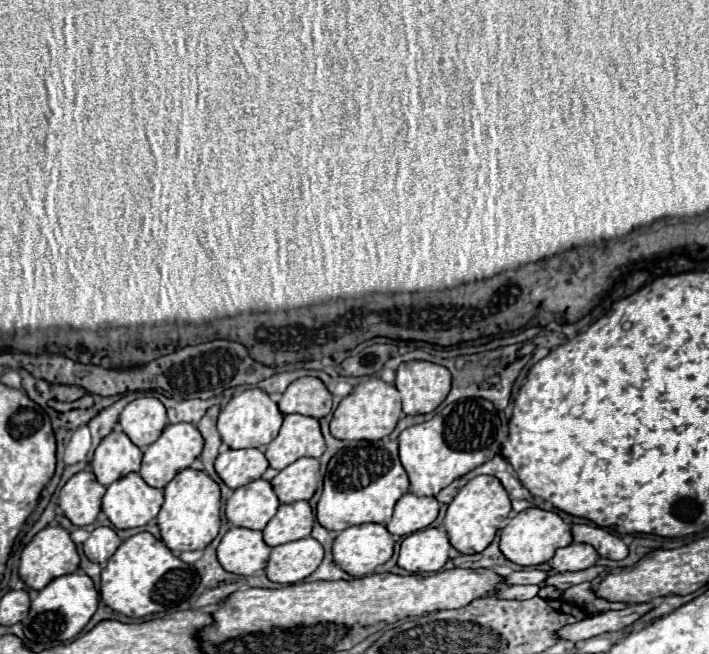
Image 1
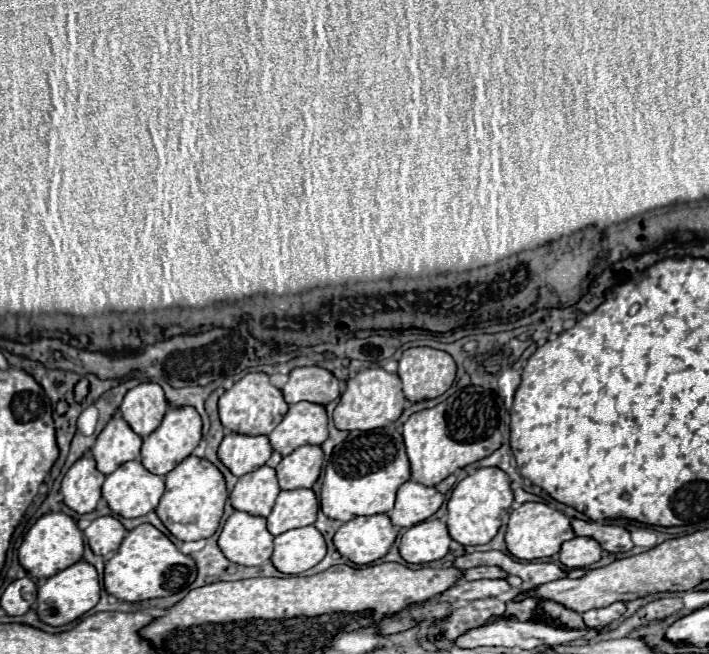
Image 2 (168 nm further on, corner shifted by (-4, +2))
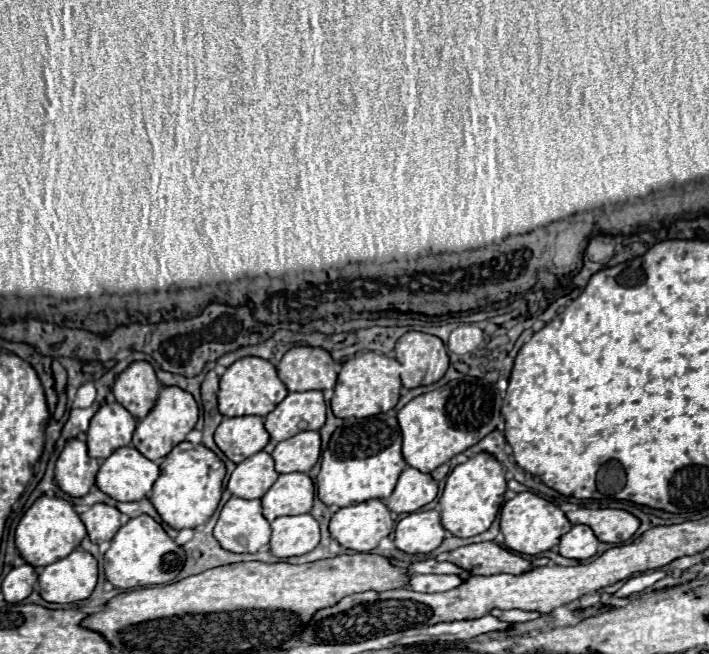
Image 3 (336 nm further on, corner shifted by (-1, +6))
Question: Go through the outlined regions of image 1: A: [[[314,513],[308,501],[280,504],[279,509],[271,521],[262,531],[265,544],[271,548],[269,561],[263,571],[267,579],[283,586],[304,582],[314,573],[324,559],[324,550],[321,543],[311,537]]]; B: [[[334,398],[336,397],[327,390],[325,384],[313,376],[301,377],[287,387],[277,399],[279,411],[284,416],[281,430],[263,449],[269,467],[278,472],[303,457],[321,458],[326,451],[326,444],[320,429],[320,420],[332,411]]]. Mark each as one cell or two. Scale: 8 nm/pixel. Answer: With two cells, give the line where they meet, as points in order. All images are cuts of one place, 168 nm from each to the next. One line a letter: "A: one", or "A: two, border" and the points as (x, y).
A: two, border (309, 536), (278, 544), (271, 548)
B: two, border (284, 416), (292, 412), (298, 412), (307, 416), (313, 416), (319, 420)

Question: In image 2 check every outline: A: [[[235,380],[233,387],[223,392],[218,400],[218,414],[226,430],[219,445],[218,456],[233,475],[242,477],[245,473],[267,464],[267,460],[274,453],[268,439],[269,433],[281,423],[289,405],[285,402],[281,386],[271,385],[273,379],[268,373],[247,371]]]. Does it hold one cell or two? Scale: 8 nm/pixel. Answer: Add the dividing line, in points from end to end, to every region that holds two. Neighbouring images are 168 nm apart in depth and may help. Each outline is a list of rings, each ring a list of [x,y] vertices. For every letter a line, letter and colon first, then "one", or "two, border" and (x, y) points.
A: two, border (226, 432), (265, 434), (267, 436)

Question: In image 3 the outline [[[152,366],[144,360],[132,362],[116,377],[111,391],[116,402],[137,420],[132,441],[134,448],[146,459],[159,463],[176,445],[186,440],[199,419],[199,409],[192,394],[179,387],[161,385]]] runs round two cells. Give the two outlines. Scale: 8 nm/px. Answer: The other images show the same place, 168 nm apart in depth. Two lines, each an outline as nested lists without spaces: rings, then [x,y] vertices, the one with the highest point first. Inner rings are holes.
[[[144,360],[132,362],[116,377],[111,389],[116,402],[136,420],[144,419],[152,411],[163,387],[152,366]]]
[[[162,387],[156,405],[144,419],[137,420],[133,435],[133,446],[144,455],[146,459],[157,463],[164,459],[176,445],[186,440],[199,419],[199,409],[192,394],[179,389],[179,387]]]

